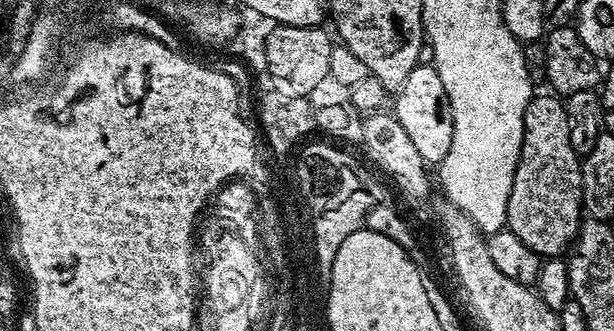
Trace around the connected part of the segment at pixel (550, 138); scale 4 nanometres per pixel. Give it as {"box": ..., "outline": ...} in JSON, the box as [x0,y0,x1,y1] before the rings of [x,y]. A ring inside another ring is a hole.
{"box":[506,96,584,259],"outline":[[[549,96],[531,97],[524,111],[524,139],[516,175],[512,179],[512,191],[508,195],[508,211],[506,212],[506,228],[513,231],[516,239],[520,239],[520,243],[532,247],[532,251],[536,251],[543,259],[562,257],[573,245],[575,237],[578,236],[578,226],[584,220],[582,162],[579,153],[572,147],[572,139],[568,135],[566,106],[557,96]]]}

